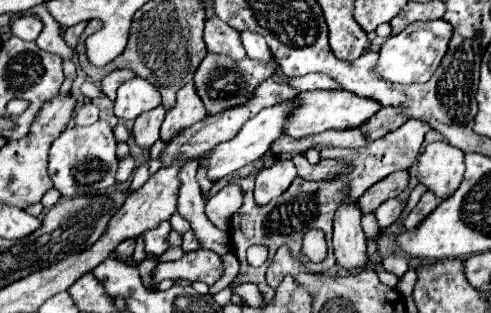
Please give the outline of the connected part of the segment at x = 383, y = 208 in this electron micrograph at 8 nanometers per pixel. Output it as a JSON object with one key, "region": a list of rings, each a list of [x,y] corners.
{"region":[[[398,197],[384,201],[384,203],[374,211],[374,215],[376,215],[376,219],[378,219],[378,225],[384,229],[384,227],[388,227],[390,223],[394,223],[394,221],[398,219],[398,215],[402,213],[404,207],[406,207],[406,203],[404,203],[402,199],[398,199]]]}

